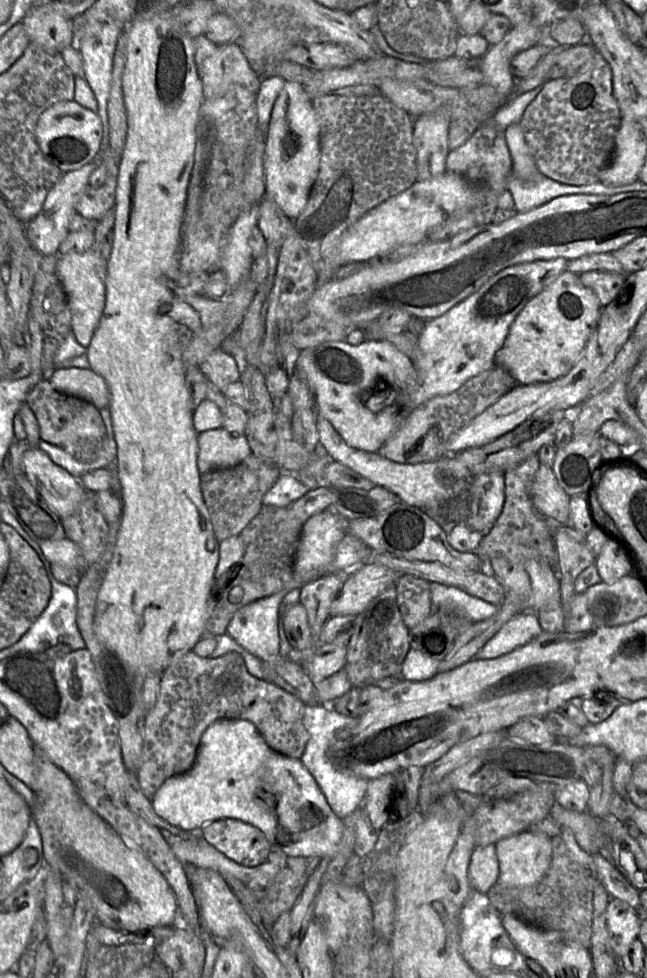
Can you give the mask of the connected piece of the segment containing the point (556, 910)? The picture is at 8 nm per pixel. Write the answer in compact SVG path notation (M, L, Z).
M557 835L550 838L552 860L543 879L532 886L507 887L496 882L487 892L493 906L502 914L514 915L542 930L559 932L565 939L590 949L593 932L592 888L581 866Z

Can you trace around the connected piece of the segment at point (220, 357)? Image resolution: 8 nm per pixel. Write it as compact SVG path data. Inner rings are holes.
M218 348L199 365L205 377L223 392L231 383L240 381L241 370L235 359Z

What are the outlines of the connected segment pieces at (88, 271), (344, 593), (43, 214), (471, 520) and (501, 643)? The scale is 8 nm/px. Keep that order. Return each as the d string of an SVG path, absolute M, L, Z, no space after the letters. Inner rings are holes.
M92 247L85 252L59 255L56 264L56 272L67 295L71 311L72 332L76 340L85 348L90 344L104 310L107 265L108 260L101 252L92 250Z
M369 564L345 575L330 616L356 616L386 587L396 584L400 574L379 564Z
M92 161L77 170L64 173L59 182L49 191L41 211L26 224L29 242L40 254L44 256L58 254L60 245L69 233L69 223L76 213L76 204L89 185L89 178L91 172L94 171L95 162Z
M492 471L475 477L470 492L470 514L466 525L481 535L495 525L505 502L504 473Z
M523 612L506 622L473 659L494 659L522 647L543 631L535 612Z

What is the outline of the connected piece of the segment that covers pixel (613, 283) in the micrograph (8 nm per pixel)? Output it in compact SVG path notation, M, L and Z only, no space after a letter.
M588 271L579 274L582 284L591 289L602 307L614 302L623 287L626 275L608 271Z

